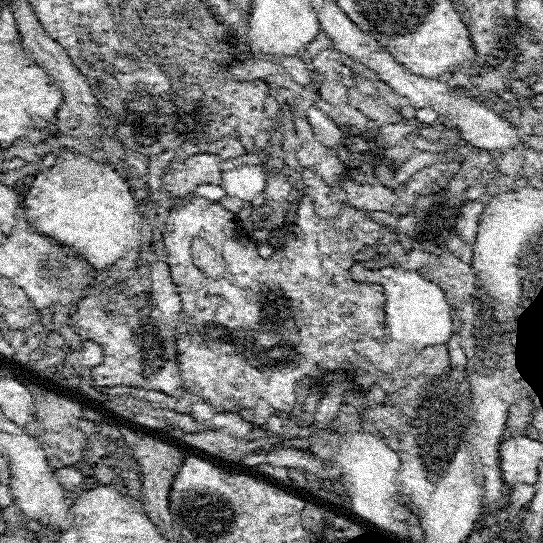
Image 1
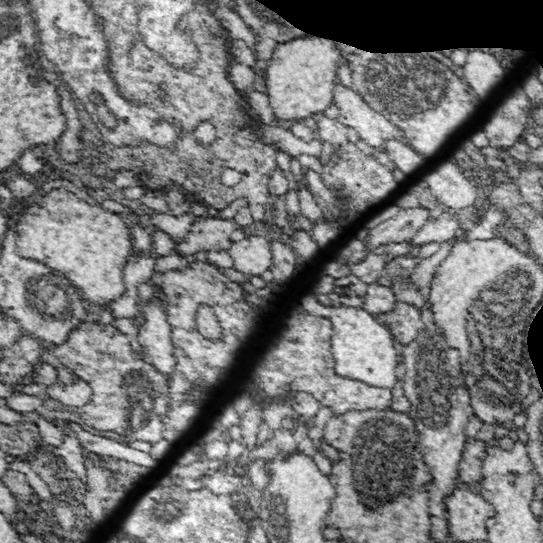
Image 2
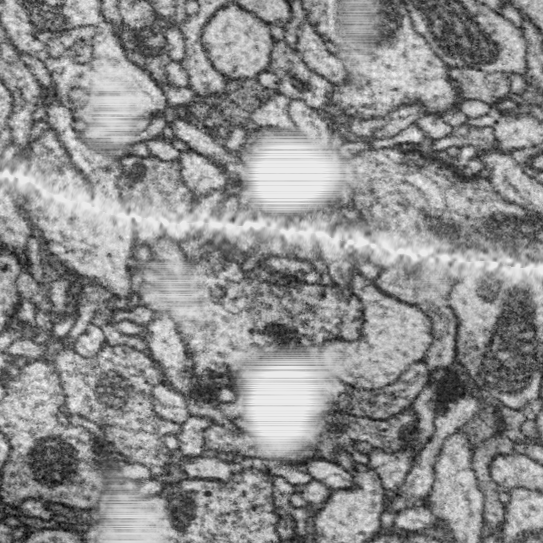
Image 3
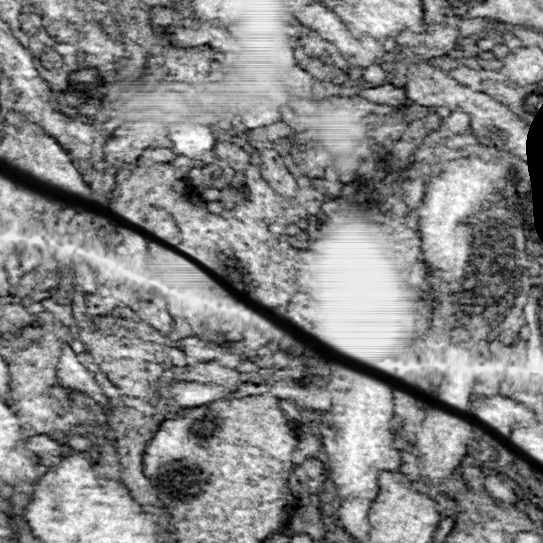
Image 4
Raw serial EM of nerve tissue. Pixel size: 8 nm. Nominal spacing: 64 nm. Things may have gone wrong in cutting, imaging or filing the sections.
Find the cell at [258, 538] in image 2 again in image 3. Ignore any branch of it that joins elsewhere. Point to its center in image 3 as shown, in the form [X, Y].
[287, 526]

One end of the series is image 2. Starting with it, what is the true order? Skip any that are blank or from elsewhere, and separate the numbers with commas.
2, 1, 4, 3

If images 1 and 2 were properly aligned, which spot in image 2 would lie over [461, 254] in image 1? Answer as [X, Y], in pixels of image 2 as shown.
[413, 303]

